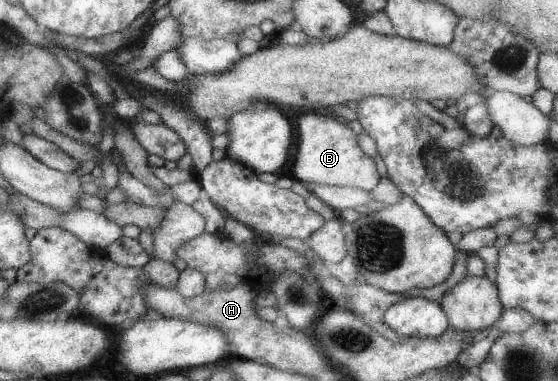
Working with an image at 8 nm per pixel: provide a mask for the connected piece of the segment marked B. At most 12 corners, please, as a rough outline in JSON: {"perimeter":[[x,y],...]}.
{"perimeter":[[329,116],[297,124],[291,174],[304,185],[379,182],[356,134]]}

